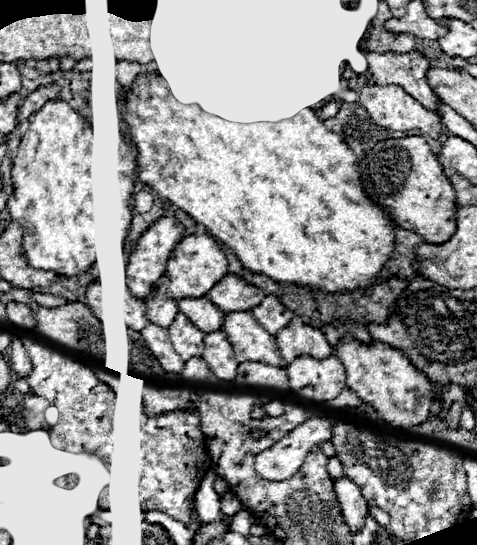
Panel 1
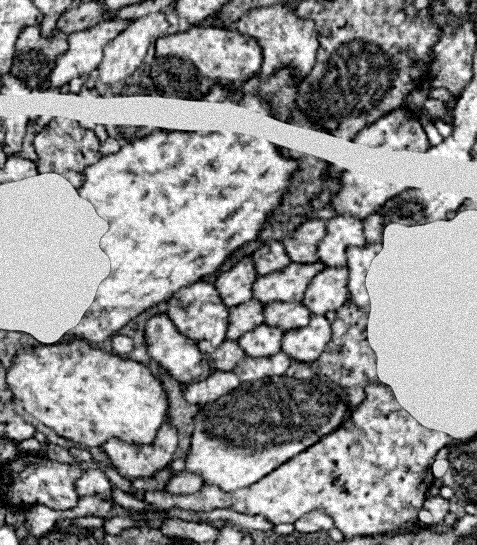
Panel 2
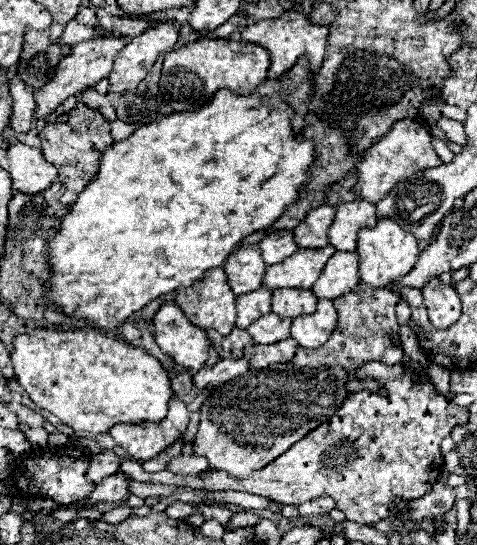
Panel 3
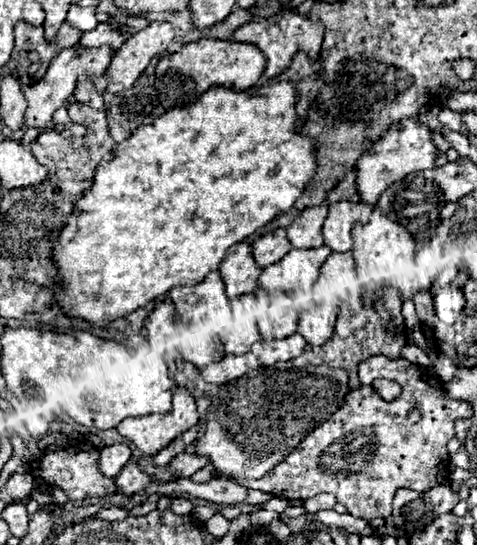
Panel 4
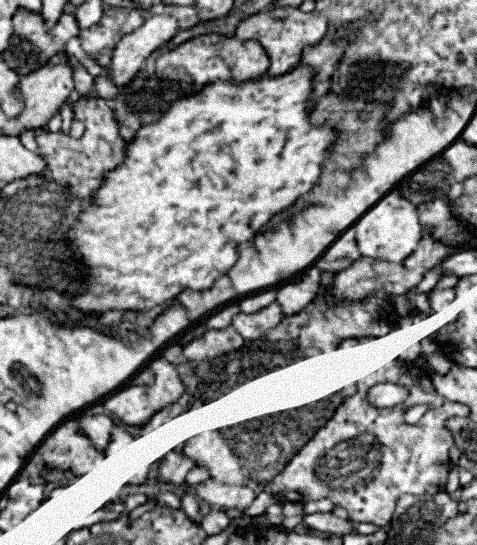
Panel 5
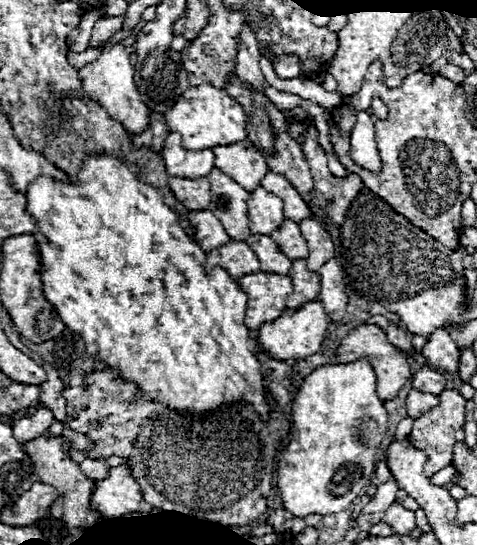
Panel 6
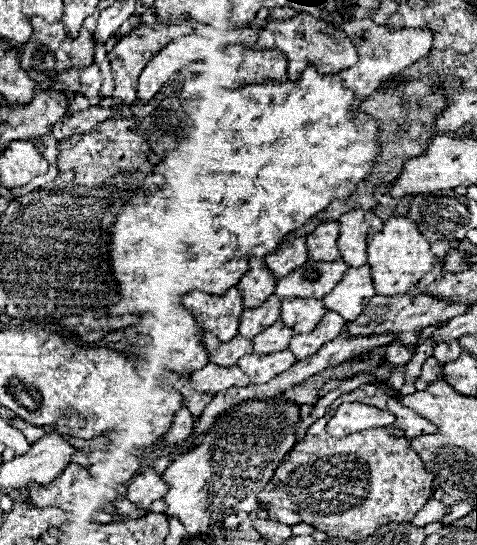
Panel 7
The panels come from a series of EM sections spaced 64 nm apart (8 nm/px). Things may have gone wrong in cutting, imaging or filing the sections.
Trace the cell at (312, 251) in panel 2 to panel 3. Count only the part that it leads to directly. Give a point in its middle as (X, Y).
(312, 232)

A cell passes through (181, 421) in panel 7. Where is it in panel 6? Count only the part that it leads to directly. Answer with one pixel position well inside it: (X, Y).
(399, 337)

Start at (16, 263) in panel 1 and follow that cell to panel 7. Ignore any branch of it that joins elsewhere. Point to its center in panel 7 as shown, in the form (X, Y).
(152, 419)

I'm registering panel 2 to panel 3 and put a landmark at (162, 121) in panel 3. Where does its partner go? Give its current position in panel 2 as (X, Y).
(153, 134)

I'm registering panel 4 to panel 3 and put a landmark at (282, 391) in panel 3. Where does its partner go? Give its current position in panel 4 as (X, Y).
(289, 388)

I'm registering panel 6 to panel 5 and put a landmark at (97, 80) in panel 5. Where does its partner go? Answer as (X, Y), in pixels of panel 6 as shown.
(44, 402)

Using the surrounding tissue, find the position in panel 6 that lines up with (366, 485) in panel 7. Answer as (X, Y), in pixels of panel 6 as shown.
(431, 138)

